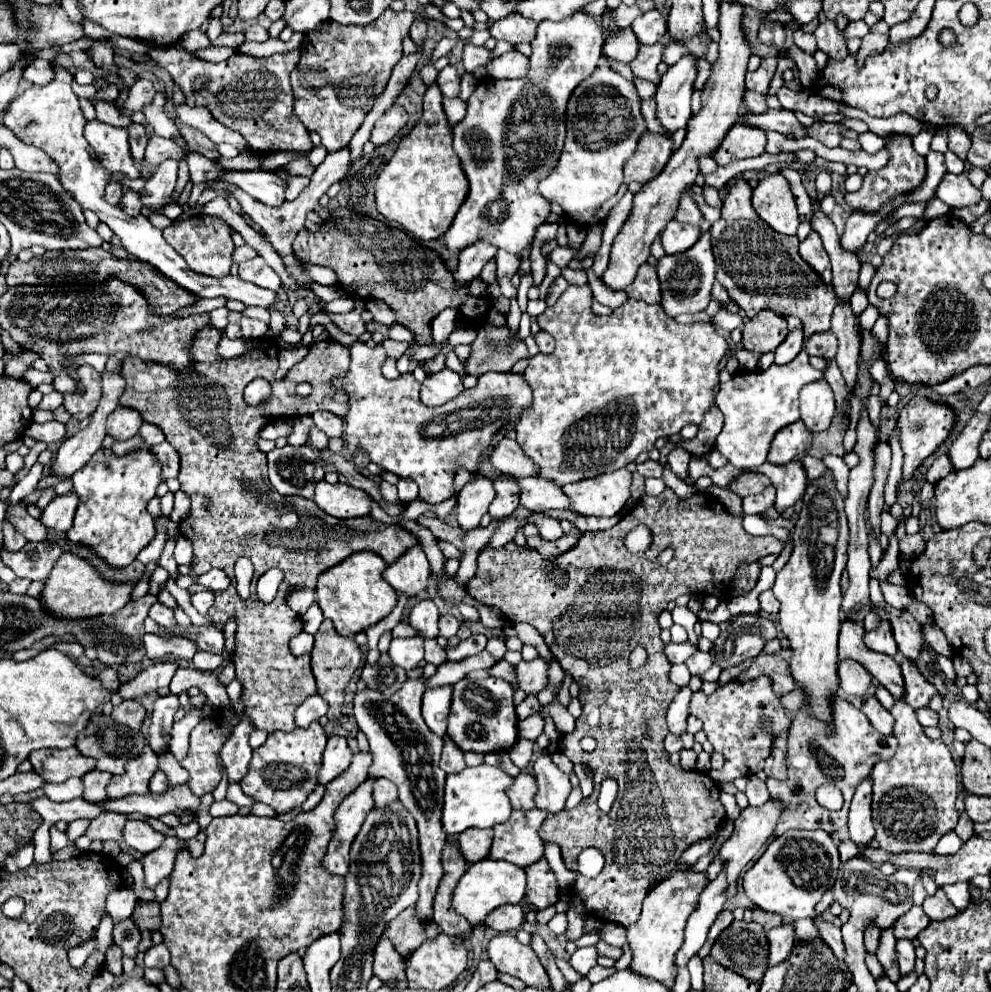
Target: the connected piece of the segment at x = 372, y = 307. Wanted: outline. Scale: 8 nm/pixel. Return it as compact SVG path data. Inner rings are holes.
M369 299L368 303L366 303L367 310L371 312L373 315L373 319L377 321L377 323L383 323L383 325L393 325L395 323L395 315L393 315L393 311L383 303L383 301L378 299Z

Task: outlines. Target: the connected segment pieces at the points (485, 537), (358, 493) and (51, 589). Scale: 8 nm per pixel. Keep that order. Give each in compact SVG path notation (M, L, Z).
M421 515L417 521L421 525L425 525L425 527L429 527L437 539L449 541L461 551L461 563L463 565L457 571L457 579L459 579L461 585L465 585L467 579L477 569L477 553L479 553L479 549L483 549L489 543L489 539L497 531L499 523L503 523L505 519L493 519L489 523L489 527L479 525L475 529L469 529L469 531L463 531L461 527L451 527L451 525L443 523L443 521L439 521L439 519L427 519L425 515Z
M327 481L317 483L315 501L325 513L329 513L337 519L367 515L371 511L371 503L373 503L371 497L363 489L349 487L347 483L329 485Z
M65 551L59 557L57 565L53 567L53 573L45 581L41 601L55 615L63 615L63 617L69 617L69 619L93 617L93 615L113 613L117 609L121 609L129 601L131 589L133 589L131 583L107 581L105 577L101 577L101 573L87 559L77 557L71 551Z

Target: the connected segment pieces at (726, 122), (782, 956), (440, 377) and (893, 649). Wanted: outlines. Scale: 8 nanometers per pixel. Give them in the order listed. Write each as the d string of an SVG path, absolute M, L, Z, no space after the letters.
M721 1L721 17L719 17L719 61L713 65L711 77L703 89L703 109L701 113L693 115L687 123L687 137L683 145L673 153L669 159L669 165L665 165L665 171L661 177L649 181L649 185L643 185L643 189L633 197L633 207L629 217L625 219L621 231L617 233L613 247L611 247L611 259L601 275L601 281L615 291L623 291L637 275L637 269L641 263L649 257L649 247L655 241L655 237L665 229L665 225L675 217L679 197L685 193L685 187L695 183L695 177L699 171L699 157L711 157L729 129L739 121L741 117L741 103L745 95L745 71L747 71L747 59L751 55L751 47L743 39L741 31L741 15L743 7L735 1Z
M781 923L779 927L767 933L769 937L769 965L777 965L785 961L793 949L795 929L791 923Z
M443 369L439 373L427 375L427 379L423 381L421 403L427 405L427 407L437 407L437 405L443 405L443 403L451 401L461 391L463 391L461 375L451 371L451 369Z
M883 621L873 631L865 633L865 645L871 651L877 651L877 653L883 653L889 657L897 655L897 645L893 641L893 633L889 629L889 623L883 623Z

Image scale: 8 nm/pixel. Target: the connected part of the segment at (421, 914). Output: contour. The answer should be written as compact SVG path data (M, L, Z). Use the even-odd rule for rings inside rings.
M427 663L425 673L419 679L407 679L405 685L391 697L385 699L375 689L365 689L355 693L355 719L359 729L367 735L369 747L373 751L373 765L369 775L381 775L391 779L399 787L399 801L413 815L419 829L419 851L421 851L421 879L419 879L419 899L415 903L415 915L421 923L433 919L433 899L437 885L443 877L441 851L447 843L445 827L441 825L441 797L445 785L445 771L439 769L441 757L441 737L429 731L421 717L421 697L425 693L425 677L433 675L435 665Z

